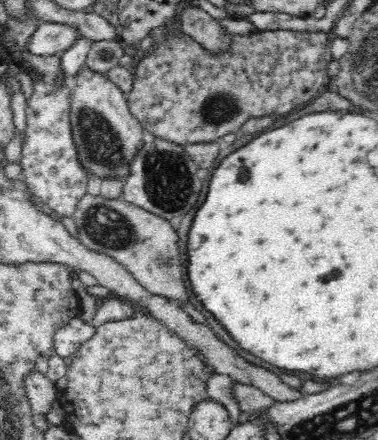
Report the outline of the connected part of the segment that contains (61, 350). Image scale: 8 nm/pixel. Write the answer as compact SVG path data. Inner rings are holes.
M80 317L66 320L62 325L53 329L53 353L69 361L75 355L77 347L87 340L95 329L96 327L85 323Z

